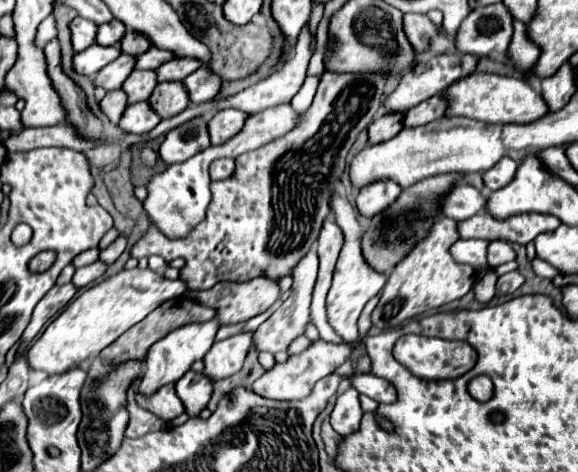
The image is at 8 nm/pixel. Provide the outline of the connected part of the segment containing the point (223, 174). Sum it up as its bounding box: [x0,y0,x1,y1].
[210,158,234,180]

